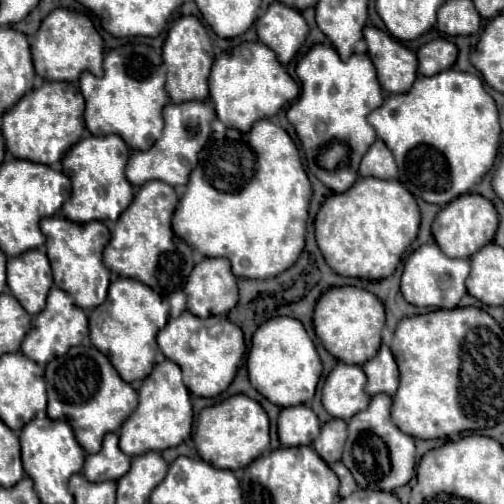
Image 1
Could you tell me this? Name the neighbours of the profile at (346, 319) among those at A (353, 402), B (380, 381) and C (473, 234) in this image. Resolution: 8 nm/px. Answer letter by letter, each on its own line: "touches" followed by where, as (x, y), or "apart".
A: touches (349, 363)
B: touches (374, 355)
C: apart

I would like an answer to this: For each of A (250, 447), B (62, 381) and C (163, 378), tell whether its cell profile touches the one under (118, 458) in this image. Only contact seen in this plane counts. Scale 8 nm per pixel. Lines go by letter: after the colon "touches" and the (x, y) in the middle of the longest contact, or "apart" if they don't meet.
A: apart
B: touches (102, 442)
C: touches (121, 449)

